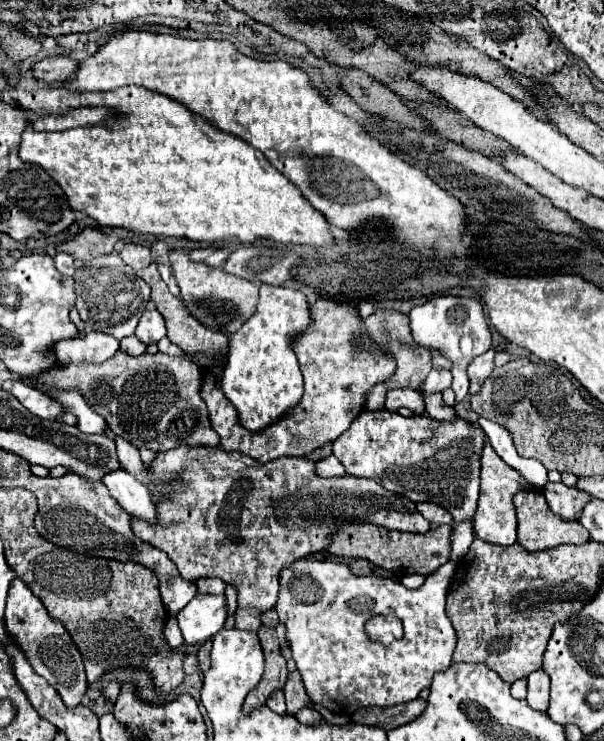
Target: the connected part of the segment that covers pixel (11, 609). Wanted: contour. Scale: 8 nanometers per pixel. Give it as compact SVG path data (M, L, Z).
M15 580L9 590L7 608L5 608L5 626L11 638L17 642L17 646L25 652L33 670L39 676L43 676L61 694L63 702L69 708L75 708L77 704L81 704L81 698L87 690L83 658L73 638L69 636L69 632L63 628L63 624L49 616L49 612L39 602L39 598L33 596L21 580Z

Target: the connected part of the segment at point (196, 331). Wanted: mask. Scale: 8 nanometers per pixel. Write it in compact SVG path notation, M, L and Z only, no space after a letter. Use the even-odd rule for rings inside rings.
M151 262L145 270L141 270L139 274L149 286L151 286L151 300L155 302L157 310L161 312L161 316L165 318L167 322L167 336L173 344L177 344L181 350L185 352L191 352L191 354L207 354L207 356L221 356L223 360L227 358L227 352L229 352L229 342L227 342L227 336L221 334L221 332L215 332L215 330L209 330L205 326L201 326L201 322L197 322L185 308L183 300L179 296L173 296L167 288L167 284L161 280L161 274L157 270L157 264Z

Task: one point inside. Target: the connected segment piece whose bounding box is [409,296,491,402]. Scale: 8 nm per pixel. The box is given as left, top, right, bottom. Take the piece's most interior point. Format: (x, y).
(456, 327)

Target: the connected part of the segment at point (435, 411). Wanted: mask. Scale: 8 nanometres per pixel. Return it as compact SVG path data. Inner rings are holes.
M423 394L425 400L425 414L433 420L453 420L457 416L455 408L447 406L441 394Z

